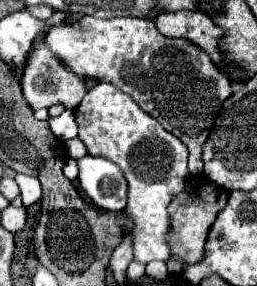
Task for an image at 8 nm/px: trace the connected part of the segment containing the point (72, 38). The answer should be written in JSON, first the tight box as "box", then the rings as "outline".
{"box":[44,16,232,174],"outline":[[[84,16],[78,22],[60,22],[48,30],[48,34],[44,36],[44,44],[76,76],[94,78],[98,82],[110,82],[122,92],[130,94],[142,110],[146,110],[152,118],[156,118],[162,124],[164,130],[172,132],[186,144],[190,152],[190,174],[202,172],[202,144],[208,138],[208,132],[214,124],[216,114],[222,108],[222,102],[232,94],[232,82],[220,68],[216,68],[216,64],[202,48],[196,48],[190,40],[184,38],[168,38],[156,30],[154,20],[134,16],[116,16],[110,20]]]}

